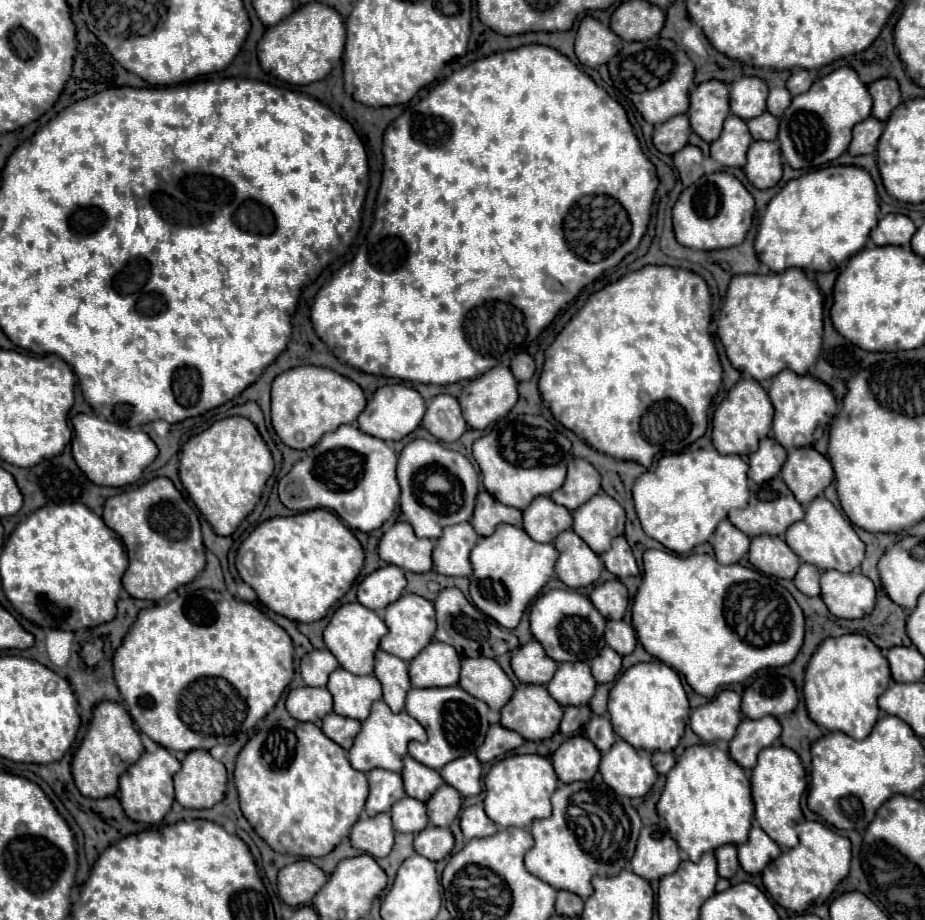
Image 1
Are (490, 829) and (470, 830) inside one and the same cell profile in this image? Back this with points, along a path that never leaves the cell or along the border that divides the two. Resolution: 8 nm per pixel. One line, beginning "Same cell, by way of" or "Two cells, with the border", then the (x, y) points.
Same cell, by way of (480, 832)

